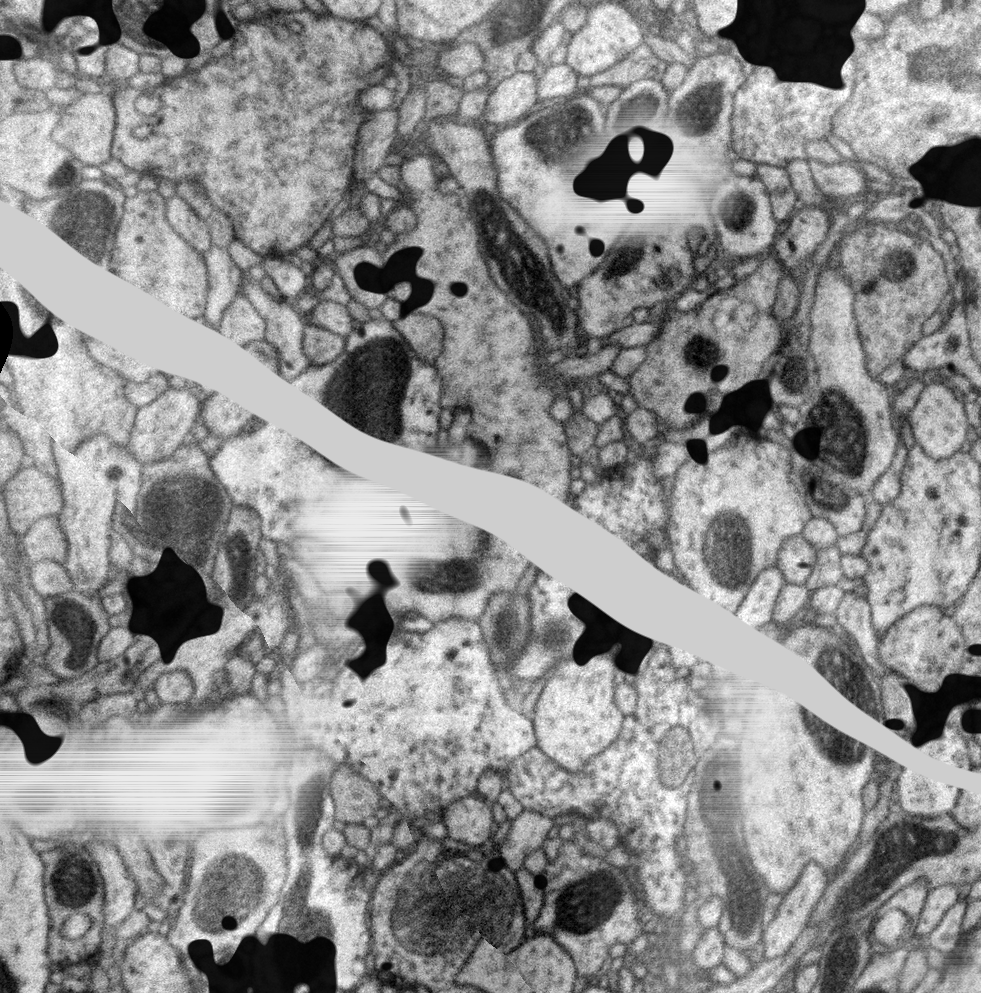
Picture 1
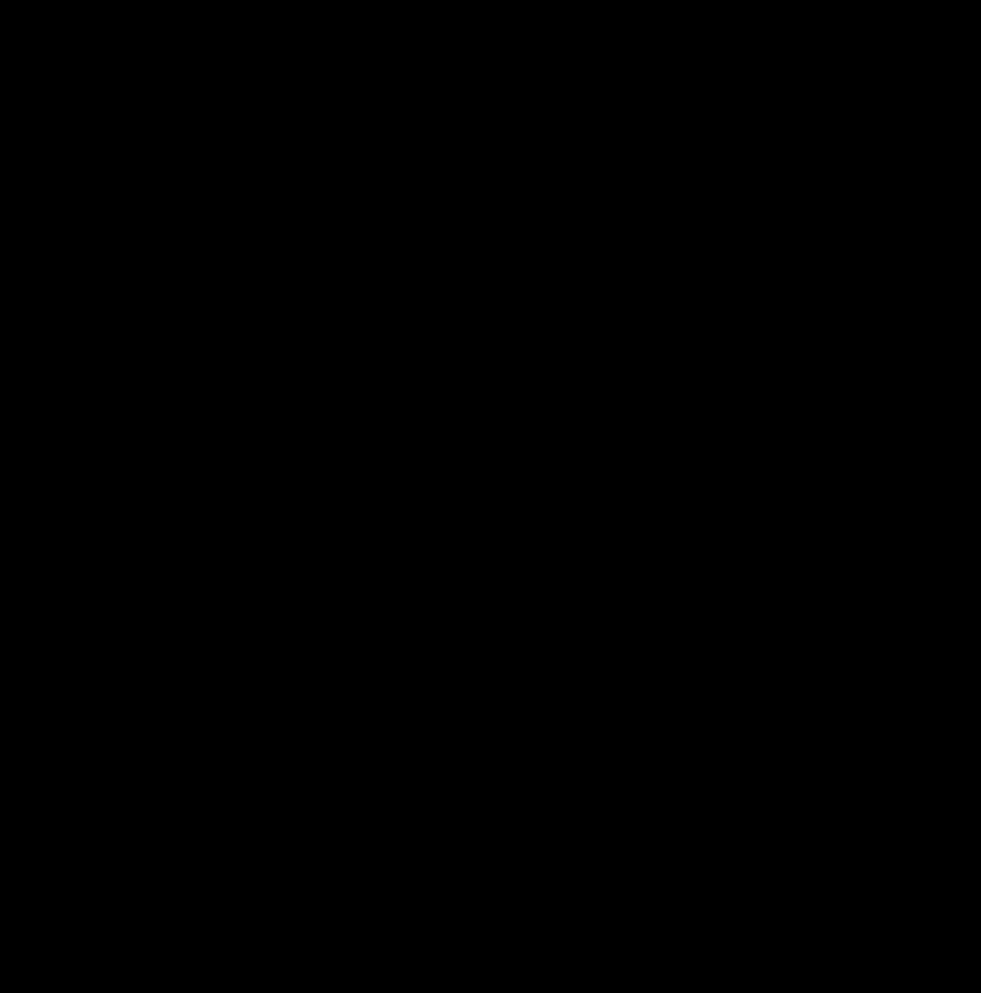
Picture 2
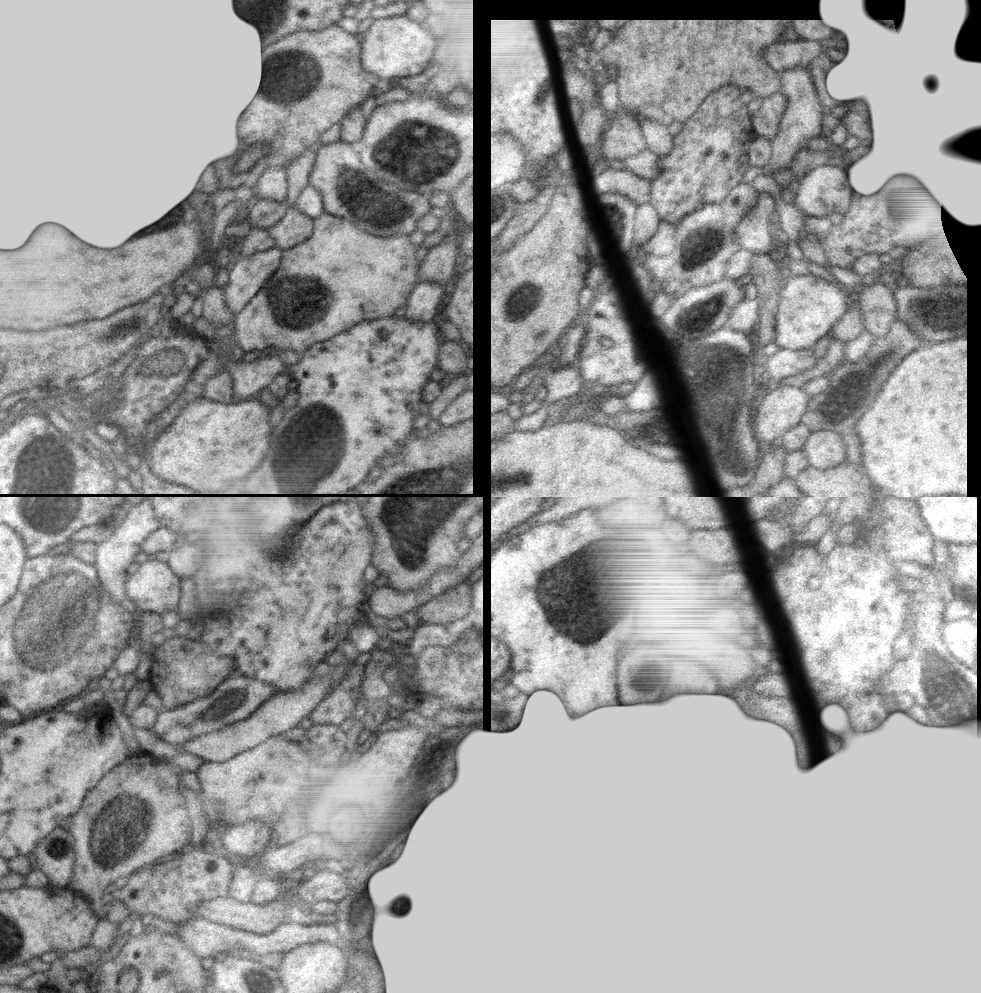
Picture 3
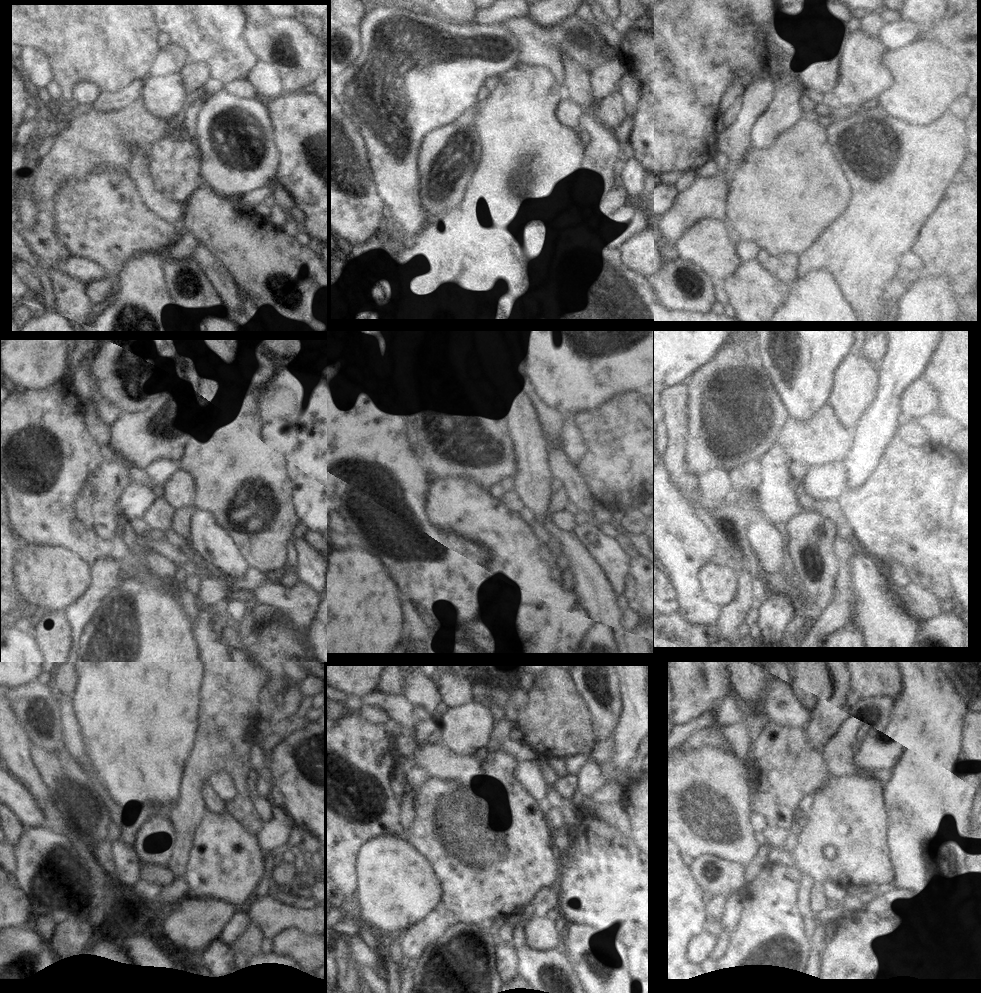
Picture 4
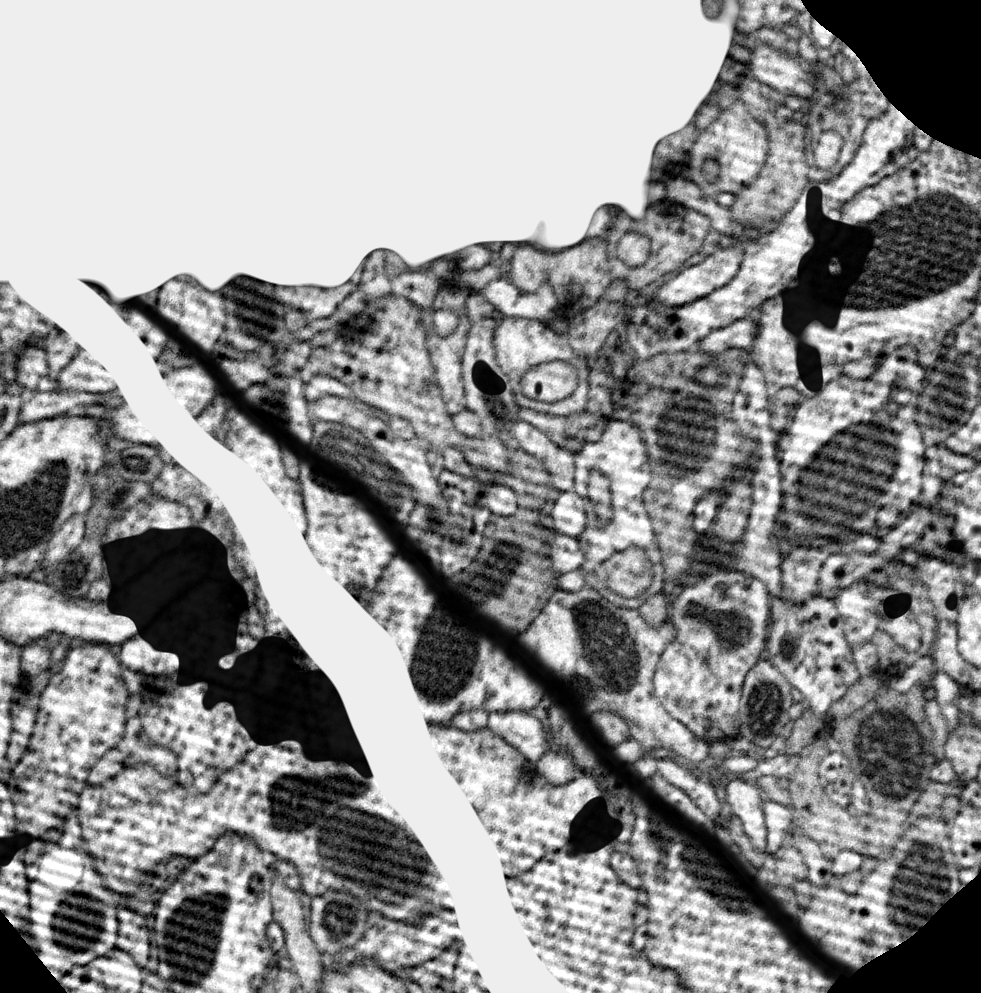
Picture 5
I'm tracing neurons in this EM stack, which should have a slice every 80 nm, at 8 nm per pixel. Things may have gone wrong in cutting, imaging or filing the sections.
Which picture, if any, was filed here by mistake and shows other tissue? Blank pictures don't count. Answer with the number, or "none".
5

